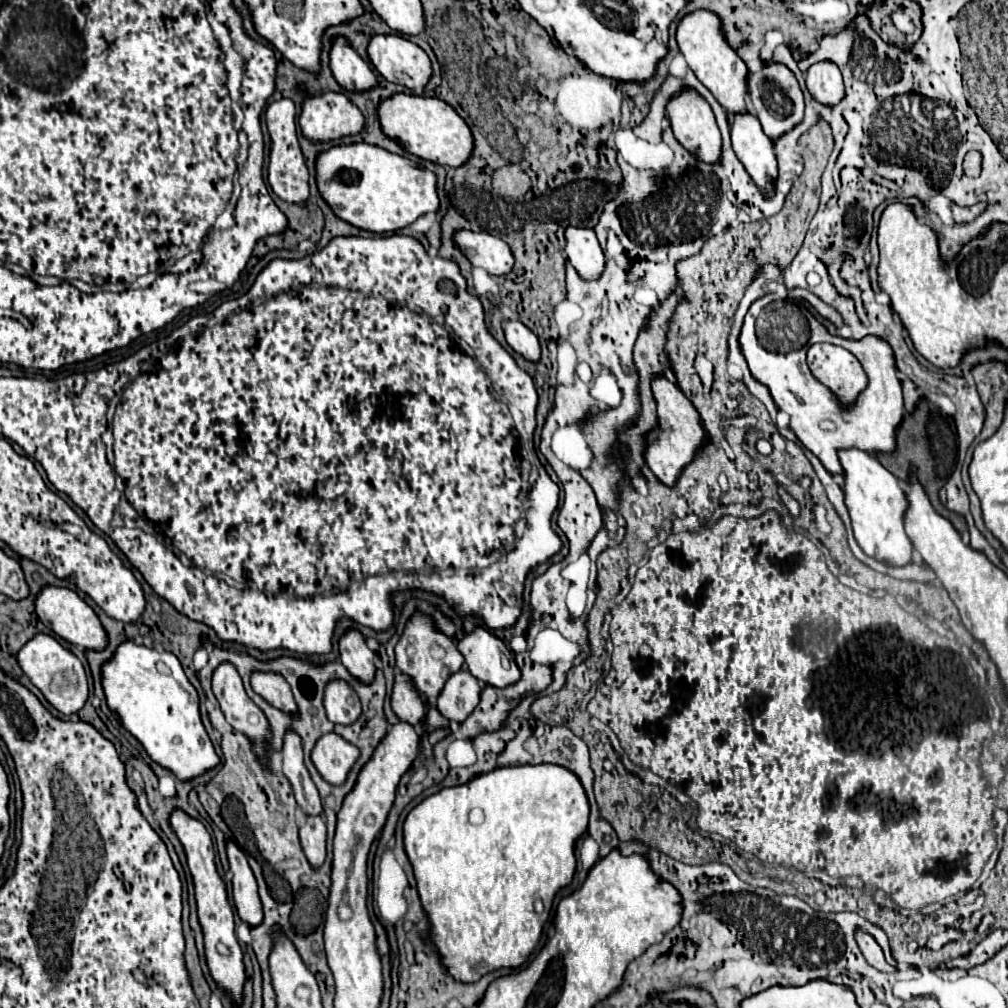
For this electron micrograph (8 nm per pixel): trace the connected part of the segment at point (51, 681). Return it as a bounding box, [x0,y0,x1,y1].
[17,634,89,714]

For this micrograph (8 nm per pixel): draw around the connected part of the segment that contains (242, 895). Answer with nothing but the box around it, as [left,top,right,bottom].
[227,842,263,926]

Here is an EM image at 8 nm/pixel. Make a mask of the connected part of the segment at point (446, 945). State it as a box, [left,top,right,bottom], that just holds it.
[403,764,589,982]

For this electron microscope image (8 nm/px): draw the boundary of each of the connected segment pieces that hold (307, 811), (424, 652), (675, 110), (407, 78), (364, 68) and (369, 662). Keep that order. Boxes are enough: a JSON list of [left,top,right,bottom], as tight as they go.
[[283,730,323,816],[395,614,465,702],[667,90,721,164],[367,34,433,92],[331,38,377,92],[339,630,375,684]]

